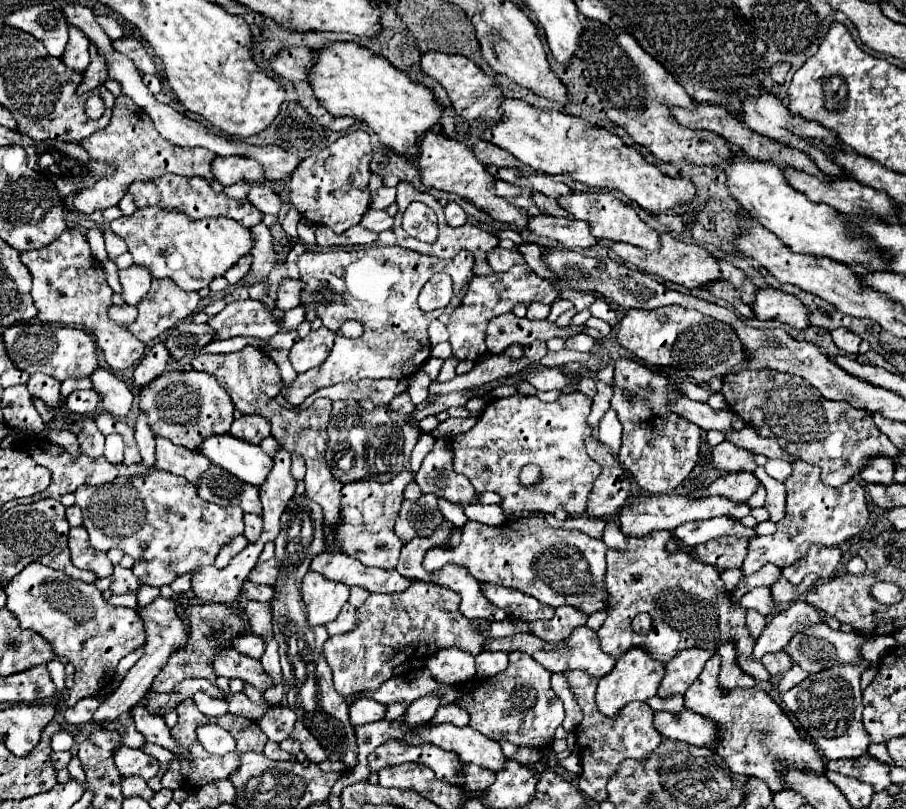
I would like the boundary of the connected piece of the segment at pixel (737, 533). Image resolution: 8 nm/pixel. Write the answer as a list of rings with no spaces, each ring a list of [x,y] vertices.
[[[712,517],[712,519],[700,519],[692,523],[684,523],[676,527],[674,537],[684,545],[684,547],[694,547],[710,539],[718,539],[724,535],[734,535],[734,537],[744,537],[752,539],[756,535],[754,529],[744,527],[738,519],[730,517]]]

